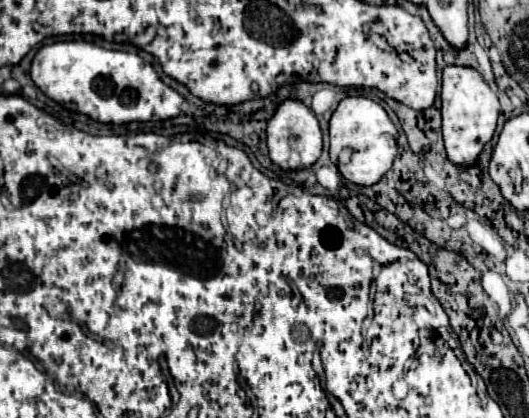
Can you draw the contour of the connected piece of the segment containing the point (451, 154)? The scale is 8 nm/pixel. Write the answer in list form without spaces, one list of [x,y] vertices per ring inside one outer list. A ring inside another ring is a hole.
[[[446,66],[442,70],[442,132],[448,158],[454,164],[474,164],[484,144],[492,138],[496,130],[496,120],[500,114],[498,96],[484,82],[480,72],[470,66]]]

